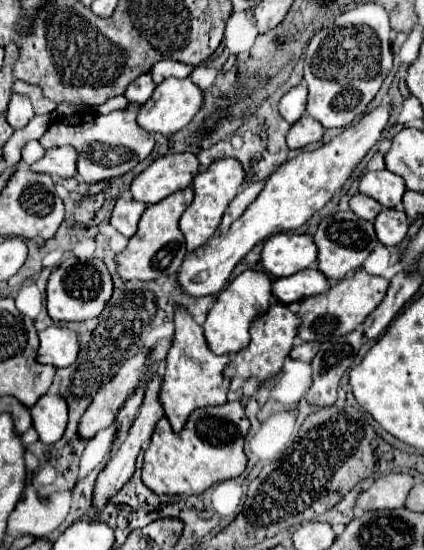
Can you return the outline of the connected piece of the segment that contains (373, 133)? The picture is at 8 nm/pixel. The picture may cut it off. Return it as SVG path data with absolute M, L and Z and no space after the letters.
M379 106L373 112L365 114L359 122L345 128L339 136L335 136L331 142L319 146L311 152L301 152L293 160L281 164L265 182L265 188L257 196L257 200L243 212L241 218L237 218L227 234L213 236L207 246L203 246L203 256L185 258L181 264L181 270L177 274L177 284L183 294L189 294L193 298L217 294L223 290L223 286L229 282L229 276L237 262L257 244L265 238L295 230L303 226L317 210L321 210L331 196L347 182L353 168L363 160L363 156L377 144L381 138L381 132L389 120L391 106Z

